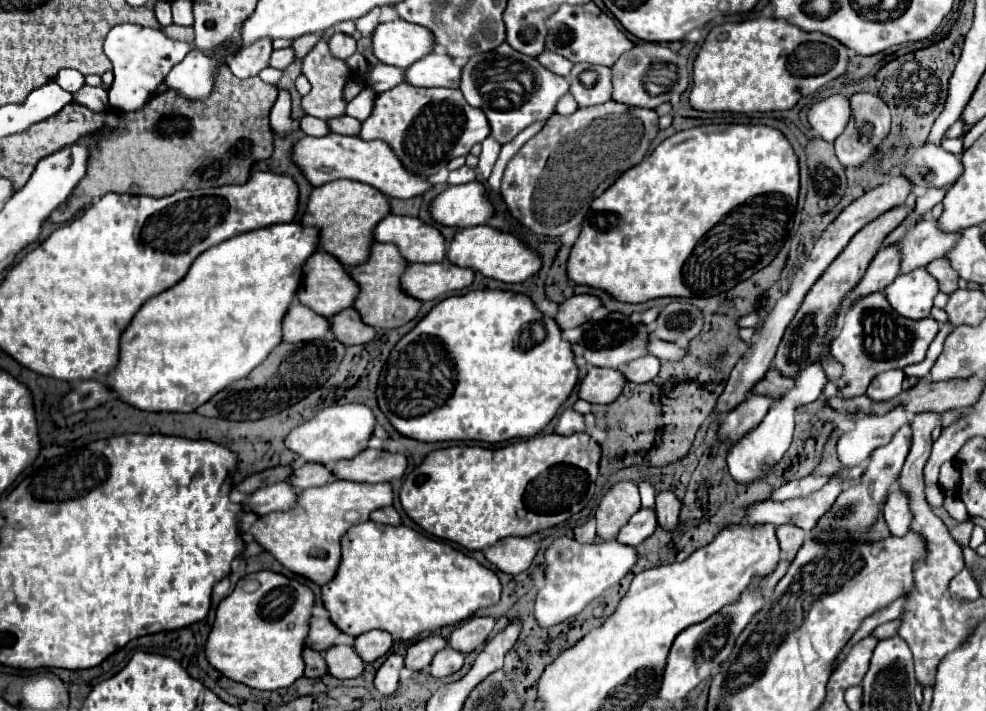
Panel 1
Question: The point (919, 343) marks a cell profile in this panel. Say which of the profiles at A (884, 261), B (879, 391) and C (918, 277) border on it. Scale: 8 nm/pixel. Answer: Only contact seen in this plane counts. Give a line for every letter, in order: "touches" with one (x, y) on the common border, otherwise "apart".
A: touches (860, 297)
B: touches (878, 375)
C: touches (898, 312)

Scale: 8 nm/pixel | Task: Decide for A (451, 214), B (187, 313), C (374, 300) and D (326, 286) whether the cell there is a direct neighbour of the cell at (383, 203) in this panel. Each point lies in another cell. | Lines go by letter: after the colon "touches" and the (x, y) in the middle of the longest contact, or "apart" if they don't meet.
A: apart
B: touches (315, 227)
C: touches (364, 261)
D: touches (334, 256)

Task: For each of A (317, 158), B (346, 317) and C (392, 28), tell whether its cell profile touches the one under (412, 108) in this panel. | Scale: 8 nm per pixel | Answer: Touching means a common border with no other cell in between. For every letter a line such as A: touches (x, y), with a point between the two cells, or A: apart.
A: touches (394, 154)
B: apart
C: touches (392, 65)

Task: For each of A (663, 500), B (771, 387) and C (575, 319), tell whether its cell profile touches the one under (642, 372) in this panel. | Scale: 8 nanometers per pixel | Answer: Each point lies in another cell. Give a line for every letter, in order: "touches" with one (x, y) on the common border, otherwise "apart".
A: apart
B: apart
C: apart

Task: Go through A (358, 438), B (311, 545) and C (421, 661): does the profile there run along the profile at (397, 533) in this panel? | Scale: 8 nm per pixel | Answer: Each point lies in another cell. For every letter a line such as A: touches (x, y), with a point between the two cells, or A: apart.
A: apart
B: touches (341, 548)
C: touches (423, 636)

